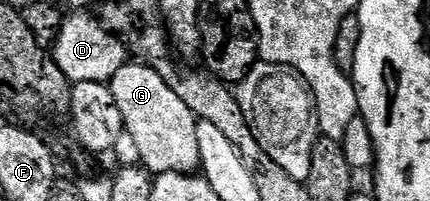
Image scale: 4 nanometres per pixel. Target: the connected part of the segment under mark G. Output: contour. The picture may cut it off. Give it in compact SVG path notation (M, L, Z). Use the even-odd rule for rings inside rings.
M127 64L116 72L108 85L116 100L116 108L120 108L120 116L124 130L132 134L140 152L140 163L151 175L159 174L194 174L201 167L200 148L196 142L196 128L199 119L168 88L151 66L145 64Z

